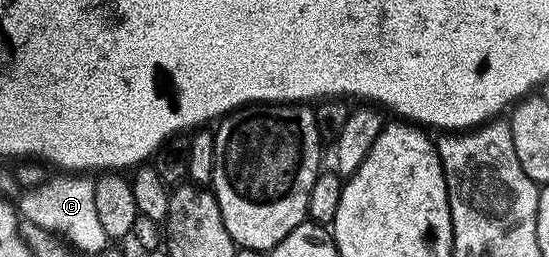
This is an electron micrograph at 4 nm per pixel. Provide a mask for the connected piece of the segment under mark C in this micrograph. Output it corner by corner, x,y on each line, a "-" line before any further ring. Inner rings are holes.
57,173
46,178
33,190
26,190
19,199
19,215
21,219
33,221
49,230
65,241
71,239
105,239
105,234
99,222
95,209
95,189
93,179
78,177
73,173

